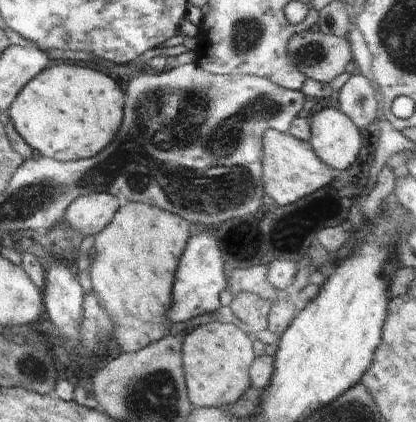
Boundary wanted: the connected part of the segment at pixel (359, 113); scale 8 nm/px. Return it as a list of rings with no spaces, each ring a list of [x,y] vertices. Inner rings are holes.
[[[354,74],[345,82],[339,90],[337,102],[339,102],[338,109],[350,118],[357,129],[363,131],[365,126],[378,120],[375,89],[372,82],[363,75]]]

